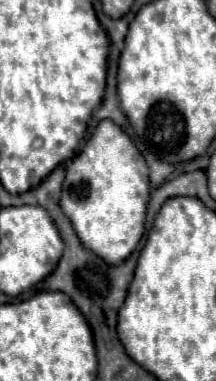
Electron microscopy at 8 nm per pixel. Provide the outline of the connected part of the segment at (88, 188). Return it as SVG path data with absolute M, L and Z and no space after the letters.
M104 119L82 151L68 161L60 207L72 221L82 245L110 265L118 265L136 249L144 235L148 191L150 181L144 157L114 121Z

